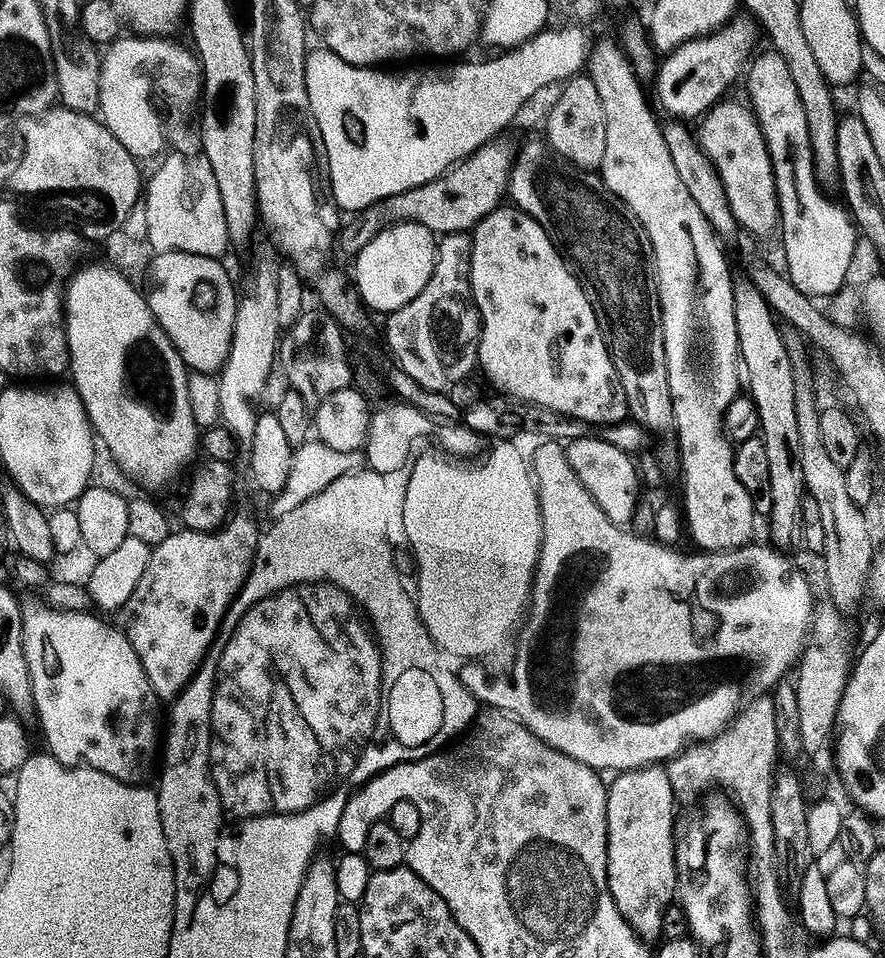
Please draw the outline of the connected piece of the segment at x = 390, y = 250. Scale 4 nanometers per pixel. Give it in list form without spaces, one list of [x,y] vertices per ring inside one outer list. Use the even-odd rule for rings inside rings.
[[[405,220],[392,224],[366,242],[364,249],[354,257],[354,287],[360,293],[361,301],[373,313],[381,314],[406,306],[406,302],[410,302],[410,298],[430,282],[436,261],[436,241],[437,237],[426,226]]]

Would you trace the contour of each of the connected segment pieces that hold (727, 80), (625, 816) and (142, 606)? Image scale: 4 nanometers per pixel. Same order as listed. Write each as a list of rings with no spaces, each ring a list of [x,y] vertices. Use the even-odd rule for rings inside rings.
[[[737,15],[723,27],[671,49],[659,63],[656,73],[656,98],[663,110],[678,120],[701,117],[727,93],[730,84],[747,65],[757,25],[748,16]]]
[[[648,765],[617,773],[607,794],[607,880],[619,913],[645,942],[653,942],[664,924],[664,912],[676,896],[674,806],[667,769]]]
[[[239,511],[229,515],[224,527],[215,532],[173,531],[162,543],[155,545],[150,554],[150,562],[146,562],[146,570],[142,570],[142,578],[138,578],[138,586],[134,586],[134,594],[130,594],[128,601],[118,610],[118,617],[120,616],[121,620],[119,623],[122,625],[122,631],[134,646],[134,650],[146,670],[146,678],[150,682],[152,689],[156,692],[157,701],[175,701],[176,697],[184,691],[188,683],[199,673],[196,671],[199,670],[200,664],[203,665],[205,663],[208,648],[214,644],[216,633],[220,631],[220,623],[223,622],[224,615],[228,612],[228,607],[232,604],[232,601],[236,599],[237,594],[240,593],[240,587],[246,582],[248,572],[252,568],[252,560],[256,557],[256,543],[260,541],[261,533],[259,531],[256,532],[255,522],[252,521],[246,513],[238,512]]]

